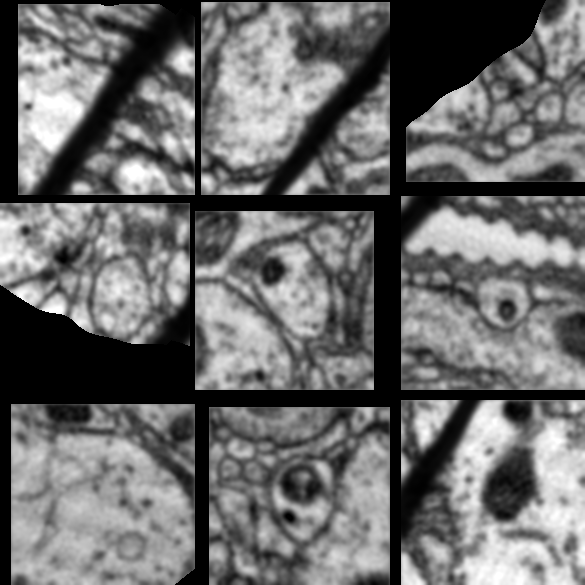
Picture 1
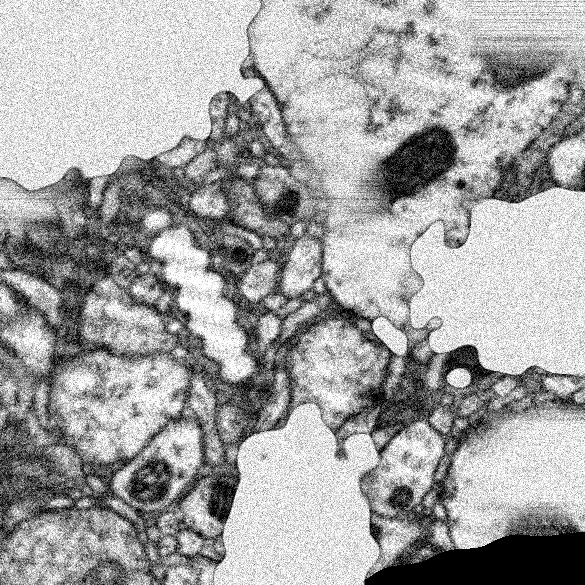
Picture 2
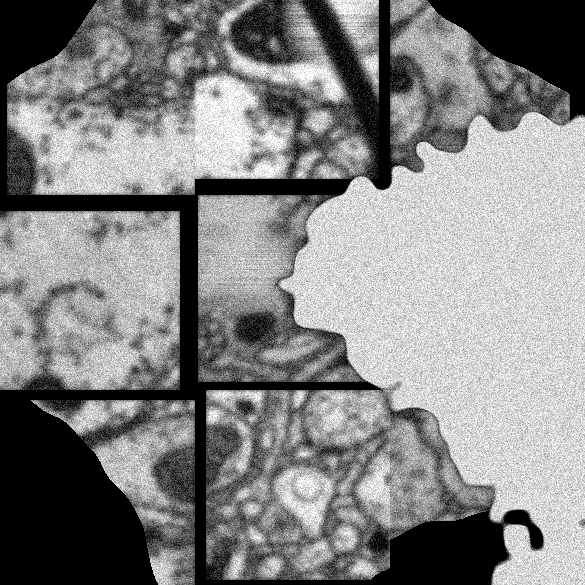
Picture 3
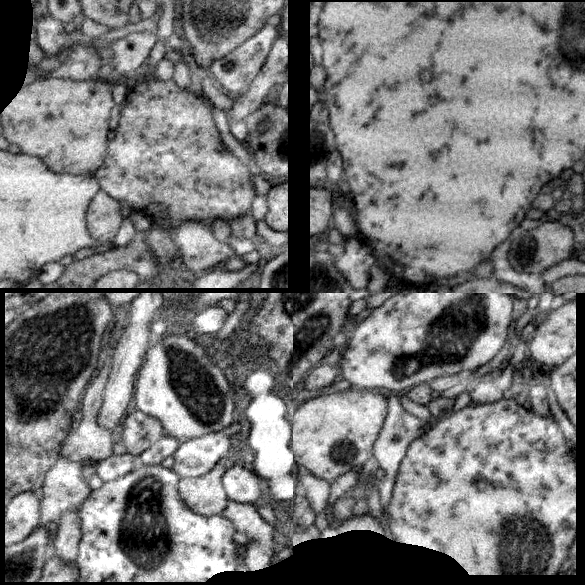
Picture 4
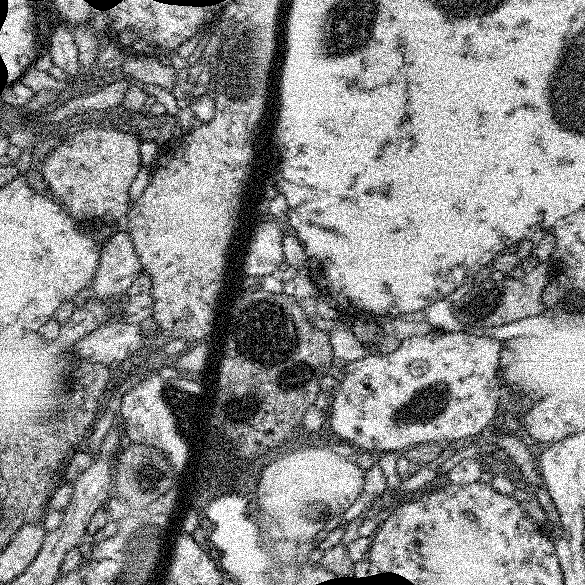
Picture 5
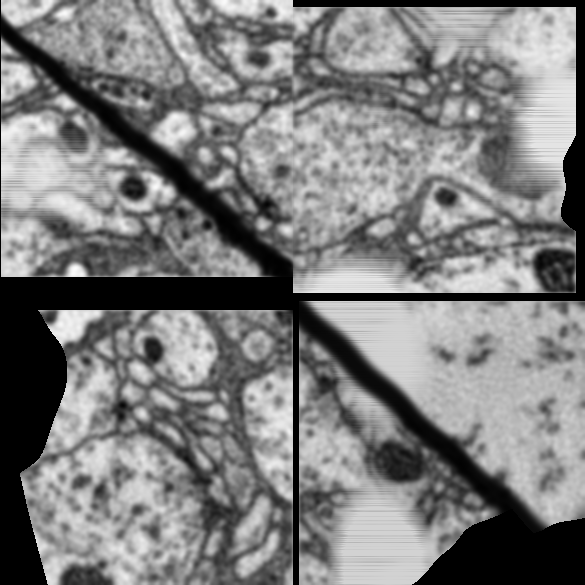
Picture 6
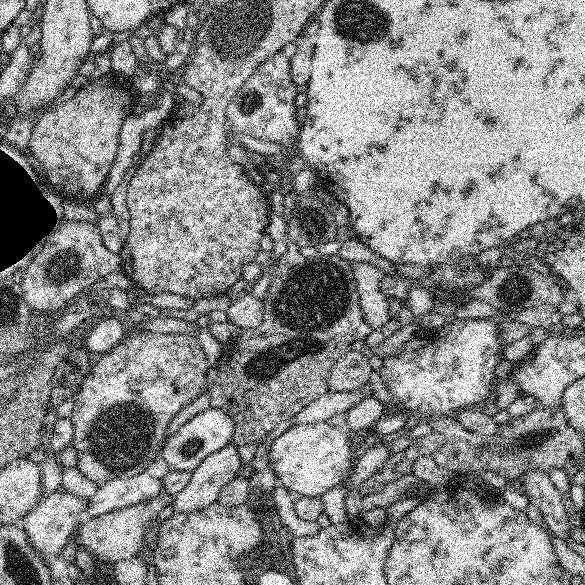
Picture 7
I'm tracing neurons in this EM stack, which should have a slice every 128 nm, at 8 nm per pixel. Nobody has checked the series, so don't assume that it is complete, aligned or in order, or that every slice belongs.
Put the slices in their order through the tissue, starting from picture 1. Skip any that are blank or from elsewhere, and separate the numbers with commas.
1, 2, 3, 4, 5, 6, 7

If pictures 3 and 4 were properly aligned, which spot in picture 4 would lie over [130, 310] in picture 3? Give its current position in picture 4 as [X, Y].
[389, 80]

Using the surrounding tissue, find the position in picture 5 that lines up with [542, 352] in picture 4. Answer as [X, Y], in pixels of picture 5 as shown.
[526, 423]

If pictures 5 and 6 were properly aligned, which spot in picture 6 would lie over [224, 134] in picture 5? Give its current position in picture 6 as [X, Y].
[439, 150]

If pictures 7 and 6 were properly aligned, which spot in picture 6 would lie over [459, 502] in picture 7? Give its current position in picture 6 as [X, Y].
[177, 497]

